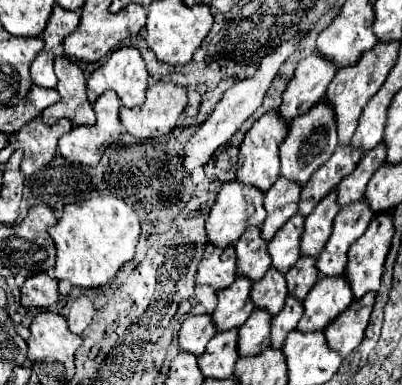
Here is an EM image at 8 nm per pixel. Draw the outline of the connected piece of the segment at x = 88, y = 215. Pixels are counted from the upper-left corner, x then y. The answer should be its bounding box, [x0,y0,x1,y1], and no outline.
[48,195,140,287]

